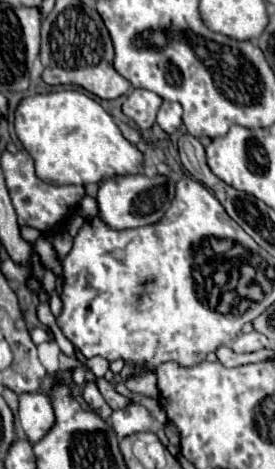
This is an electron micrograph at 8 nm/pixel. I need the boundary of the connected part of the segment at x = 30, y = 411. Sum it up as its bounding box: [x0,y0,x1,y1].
[19,392,55,444]

